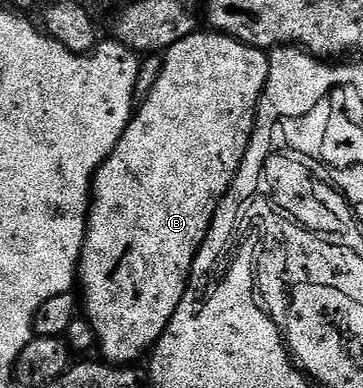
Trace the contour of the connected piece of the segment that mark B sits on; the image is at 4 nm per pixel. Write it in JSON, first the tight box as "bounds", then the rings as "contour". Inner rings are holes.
{"bounds":[78,31,268,366],"contour":[[[196,31],[181,43],[173,43],[166,53],[162,54],[163,66],[153,91],[149,91],[149,99],[144,105],[134,110],[131,122],[125,127],[117,147],[101,163],[101,167],[95,173],[95,180],[91,183],[91,210],[87,213],[87,234],[79,260],[78,284],[83,285],[81,294],[81,309],[85,314],[85,320],[91,324],[95,332],[95,343],[98,352],[104,362],[130,366],[138,357],[146,358],[161,339],[165,327],[169,327],[169,319],[181,307],[181,299],[187,290],[187,284],[191,278],[191,268],[197,259],[197,251],[201,243],[205,243],[205,235],[209,235],[209,227],[213,223],[213,215],[221,203],[221,199],[229,191],[237,171],[241,167],[241,159],[245,159],[245,151],[249,147],[249,139],[255,130],[255,112],[259,110],[259,100],[265,87],[265,79],[268,75],[268,54],[262,49],[251,49],[243,45],[237,39],[227,37],[223,33],[214,31]]]}

